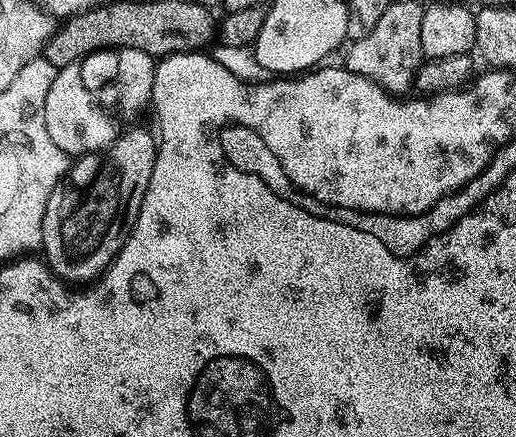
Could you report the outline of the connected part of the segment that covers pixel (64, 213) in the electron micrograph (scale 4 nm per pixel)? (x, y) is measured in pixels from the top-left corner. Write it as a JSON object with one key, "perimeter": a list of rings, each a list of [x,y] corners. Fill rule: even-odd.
{"perimeter":[[[146,130],[119,133],[105,150],[79,157],[52,196],[48,196],[41,249],[46,250],[44,258],[50,269],[64,283],[90,284],[111,269],[114,257],[124,248],[136,224],[157,155],[156,138],[151,131],[150,134]]]}

